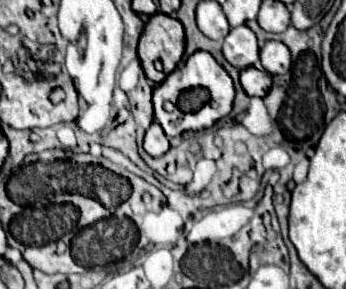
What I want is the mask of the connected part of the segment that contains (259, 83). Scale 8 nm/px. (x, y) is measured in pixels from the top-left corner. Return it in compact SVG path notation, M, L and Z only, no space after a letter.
M249 67L249 69L241 71L241 85L247 95L265 97L267 91L271 89L271 77L265 71Z

